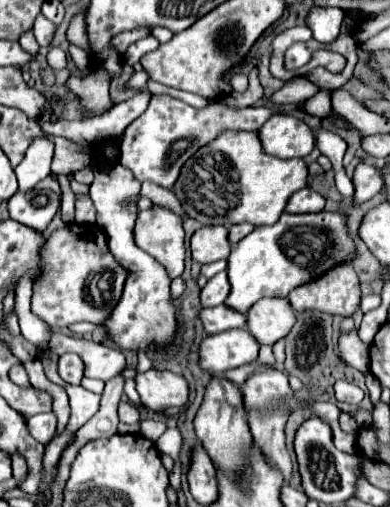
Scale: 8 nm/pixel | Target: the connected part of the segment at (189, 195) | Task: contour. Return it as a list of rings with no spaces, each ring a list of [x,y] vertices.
[[[227,129],[187,159],[173,191],[185,213],[203,225],[231,227],[245,221],[273,225],[281,217],[289,197],[307,185],[307,175],[309,169],[303,159],[267,155],[257,131]]]

